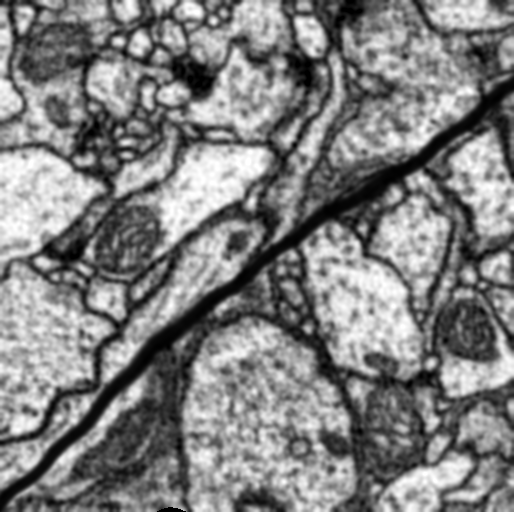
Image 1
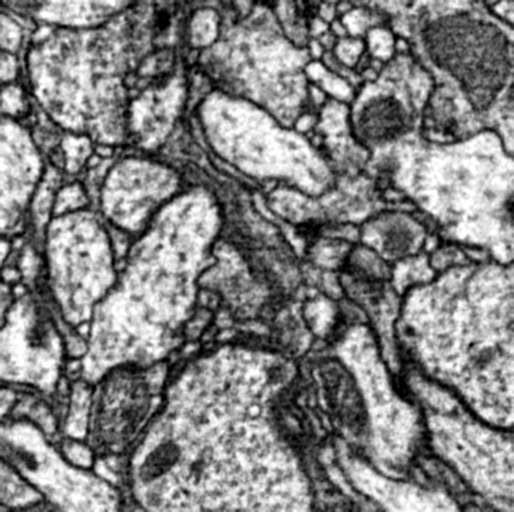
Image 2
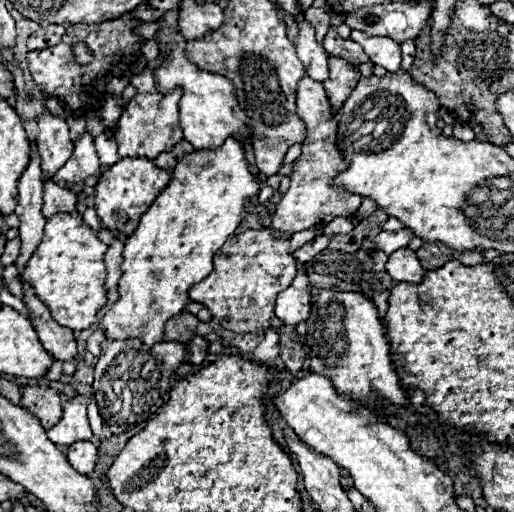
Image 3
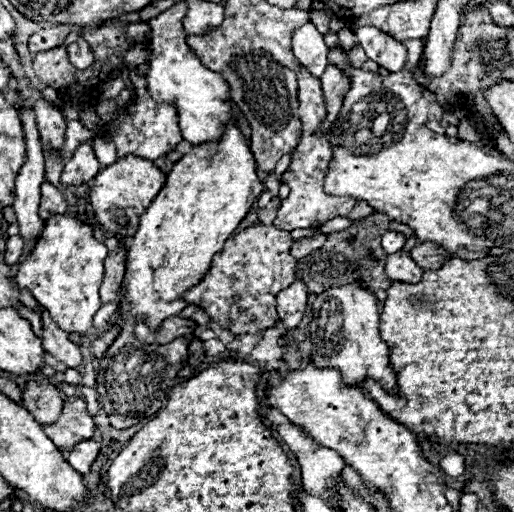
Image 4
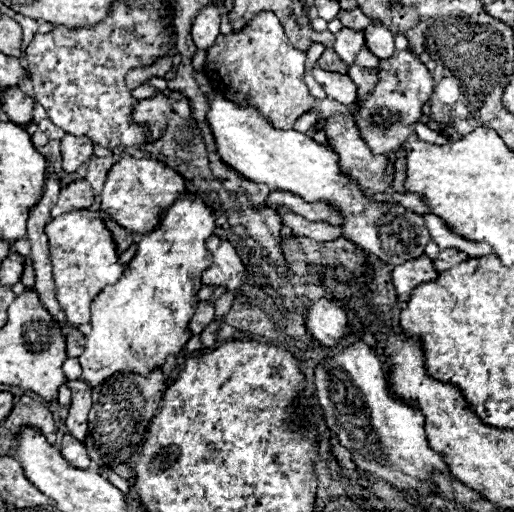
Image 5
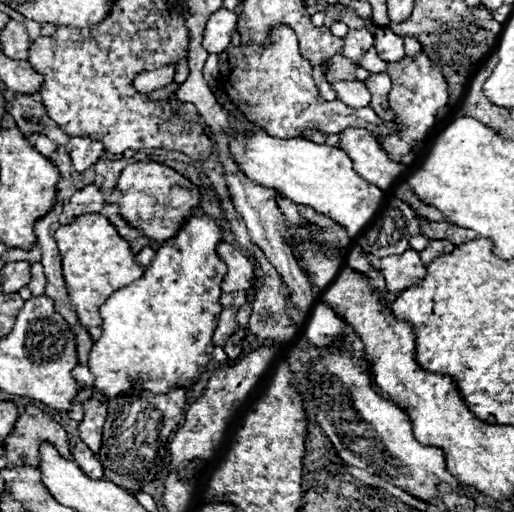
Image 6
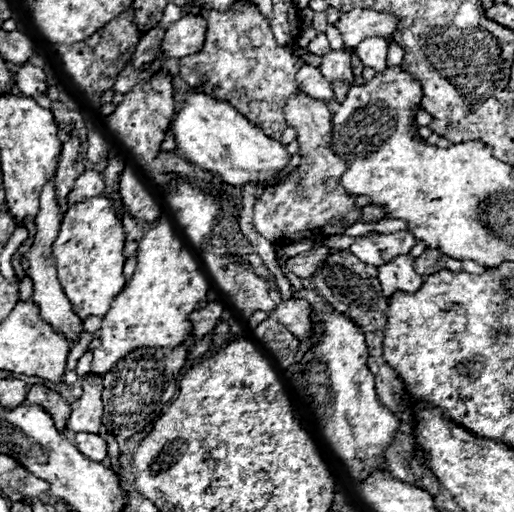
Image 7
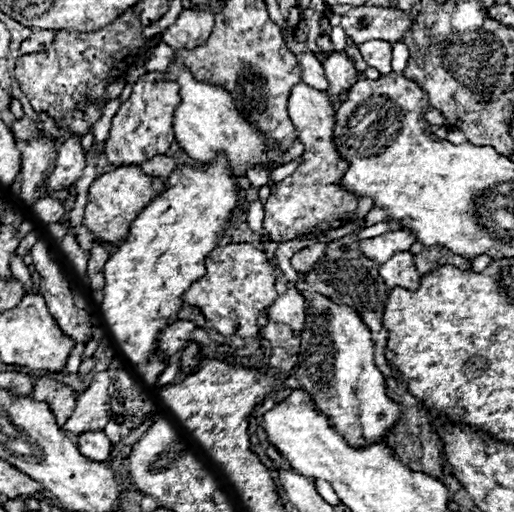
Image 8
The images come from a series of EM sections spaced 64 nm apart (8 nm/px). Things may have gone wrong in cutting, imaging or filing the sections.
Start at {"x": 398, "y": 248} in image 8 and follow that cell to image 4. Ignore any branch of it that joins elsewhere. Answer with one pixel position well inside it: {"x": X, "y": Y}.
{"x": 393, "y": 241}

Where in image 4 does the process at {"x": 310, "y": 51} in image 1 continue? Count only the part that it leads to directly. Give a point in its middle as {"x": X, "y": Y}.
{"x": 203, "y": 17}

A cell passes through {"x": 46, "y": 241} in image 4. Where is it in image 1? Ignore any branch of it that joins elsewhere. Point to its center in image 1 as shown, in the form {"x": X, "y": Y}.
{"x": 413, "y": 240}

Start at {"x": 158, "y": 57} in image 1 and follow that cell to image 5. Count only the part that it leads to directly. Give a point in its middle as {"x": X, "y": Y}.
{"x": 365, "y": 58}

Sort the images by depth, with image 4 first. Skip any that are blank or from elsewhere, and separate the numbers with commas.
4, 3, 8, 7, 2, 5, 6, 1

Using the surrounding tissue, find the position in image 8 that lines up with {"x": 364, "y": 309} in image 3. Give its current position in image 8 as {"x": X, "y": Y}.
{"x": 355, "y": 316}

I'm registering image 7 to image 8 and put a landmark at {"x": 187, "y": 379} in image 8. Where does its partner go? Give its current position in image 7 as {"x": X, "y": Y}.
{"x": 216, "y": 359}

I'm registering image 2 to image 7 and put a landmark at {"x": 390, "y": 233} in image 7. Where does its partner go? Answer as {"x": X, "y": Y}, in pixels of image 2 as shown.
{"x": 403, "y": 224}

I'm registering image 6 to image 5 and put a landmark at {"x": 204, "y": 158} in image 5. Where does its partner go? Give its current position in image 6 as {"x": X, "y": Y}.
{"x": 214, "y": 164}

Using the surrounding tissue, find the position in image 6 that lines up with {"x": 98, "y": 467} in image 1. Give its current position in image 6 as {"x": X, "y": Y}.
{"x": 395, "y": 473}

